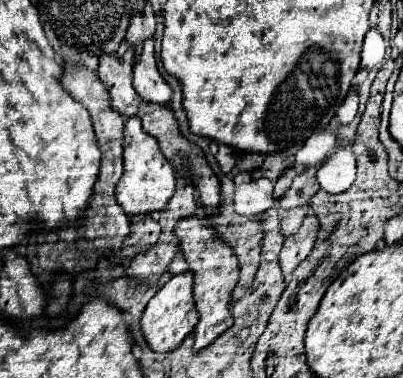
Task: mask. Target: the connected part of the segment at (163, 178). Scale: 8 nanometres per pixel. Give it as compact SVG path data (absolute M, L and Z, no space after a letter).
M132 117L124 127L124 175L116 185L116 199L128 217L150 215L156 217L166 211L176 191L176 171L172 163L160 153L158 141L142 129L142 121Z

